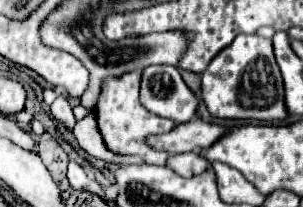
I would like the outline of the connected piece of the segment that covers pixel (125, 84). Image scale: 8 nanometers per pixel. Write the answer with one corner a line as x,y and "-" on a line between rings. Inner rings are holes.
134,70
116,80
104,82
104,90
102,90
102,96
98,102
98,110
96,110
100,132
104,136
106,146
116,154
138,154
144,158
146,164
166,164
168,154
148,148
146,136
166,132
170,128
174,128
174,122
148,112
138,100
138,88
140,88
140,70

